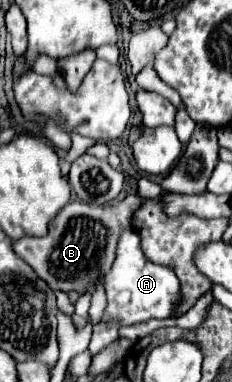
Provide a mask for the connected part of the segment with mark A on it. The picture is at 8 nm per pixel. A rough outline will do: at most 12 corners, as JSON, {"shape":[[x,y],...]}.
{"shape":[[123,229],[105,275],[97,325],[167,319],[179,301],[173,269],[143,257]]}

